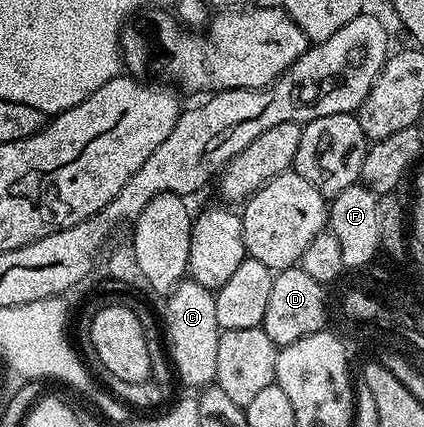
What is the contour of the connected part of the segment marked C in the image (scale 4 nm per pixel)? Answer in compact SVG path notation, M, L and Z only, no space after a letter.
M186 278L173 287L166 300L169 301L165 304L163 341L176 379L194 390L212 385L217 379L215 358L219 355L219 338L223 331L215 318L214 293Z

